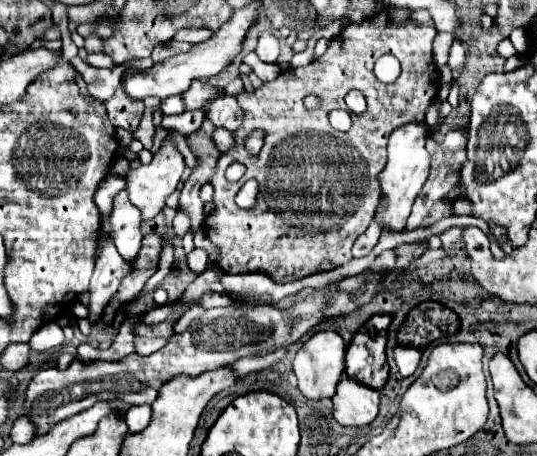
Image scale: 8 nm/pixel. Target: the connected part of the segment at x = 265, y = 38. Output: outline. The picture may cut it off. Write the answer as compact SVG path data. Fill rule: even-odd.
M264 32L264 34L260 34L260 38L258 38L256 54L258 54L258 58L260 58L262 62L276 62L276 58L278 58L278 54L280 54L280 42L278 42L272 34Z

